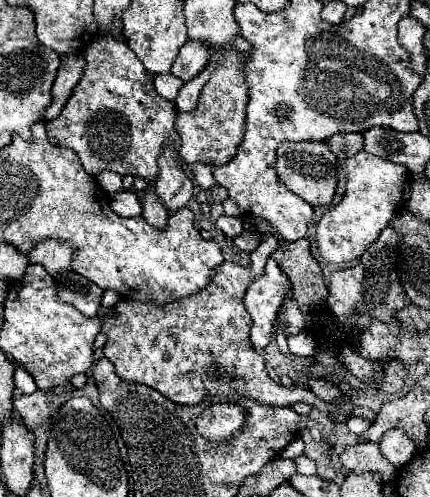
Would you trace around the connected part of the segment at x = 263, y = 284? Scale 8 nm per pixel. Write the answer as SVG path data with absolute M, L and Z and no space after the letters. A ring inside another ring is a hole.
M271 258L268 259L263 274L249 284L243 302L253 318L251 344L255 348L265 348L273 340L275 318L287 288L289 278L281 272L277 261Z

